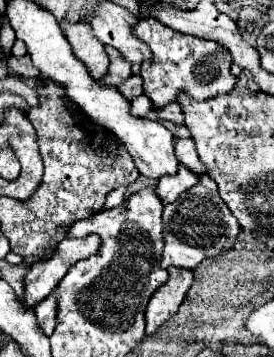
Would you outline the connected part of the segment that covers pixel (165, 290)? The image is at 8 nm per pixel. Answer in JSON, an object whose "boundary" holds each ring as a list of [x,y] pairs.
{"boundary":[[[169,267],[169,279],[163,283],[155,293],[153,299],[147,305],[145,321],[147,321],[147,335],[151,335],[159,325],[163,325],[171,315],[177,313],[179,305],[183,303],[183,297],[193,281],[193,273],[189,269],[181,267]]]}

